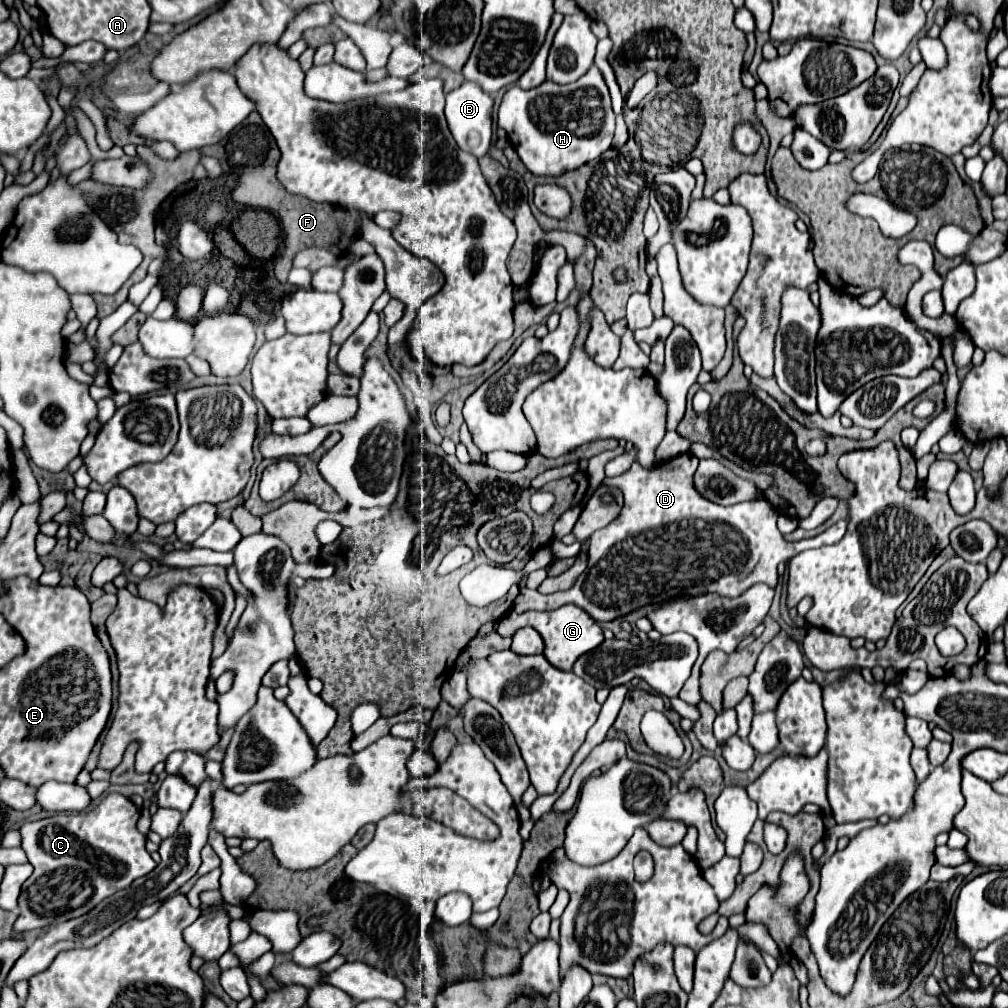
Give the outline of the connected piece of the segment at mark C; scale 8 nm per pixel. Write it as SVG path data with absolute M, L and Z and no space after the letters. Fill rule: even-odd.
M107 794L93 810L73 812L73 814L55 814L37 822L27 822L19 828L21 832L21 848L27 854L29 864L33 866L33 874L21 886L19 908L21 914L13 924L15 932L29 932L37 928L47 928L53 924L67 922L71 918L79 918L93 910L103 898L115 894L117 890L127 888L133 880L149 874L157 864L145 850L147 838L137 830L139 810L135 804L123 794Z

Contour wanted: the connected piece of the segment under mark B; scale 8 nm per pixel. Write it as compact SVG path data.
M463 82L463 86L459 86L457 90L447 94L447 104L445 104L445 118L447 118L447 126L457 142L457 146L477 158L485 156L487 150L491 148L491 136L493 136L493 120L491 120L491 112L493 112L493 98L489 94L485 94L475 82Z

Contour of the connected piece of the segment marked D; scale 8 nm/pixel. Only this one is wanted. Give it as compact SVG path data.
M685 452L685 454L679 454L679 456L675 456L675 458L665 460L665 462L661 462L661 464L655 464L653 468L643 468L639 462L633 462L631 468L629 468L627 472L623 472L623 474L619 474L619 476L615 476L615 478L605 478L605 480L601 482L601 486L615 486L615 488L619 488L619 490L623 492L623 496L625 496L625 506L623 506L619 518L617 518L613 524L609 524L607 528L599 530L597 534L593 534L593 536L589 538L589 562L587 562L587 568L583 570L583 574L577 578L577 582L575 582L569 590L557 592L557 594L551 594L551 596L543 596L543 594L539 594L537 590L521 588L521 592L519 592L517 600L515 600L515 608L513 608L513 610L515 610L515 612L527 612L527 610L555 610L555 608L559 608L559 606L571 602L571 604L583 608L587 614L591 614L593 620L597 620L597 622L607 622L607 620L613 620L613 618L617 618L617 616L629 614L629 612L633 612L633 610L639 608L639 606L659 604L659 602L663 602L663 600L679 598L679 596L687 598L687 596L697 596L697 594L705 594L705 592L719 592L719 594L725 594L725 596L735 598L737 594L743 594L747 588L751 588L753 584L759 584L759 582L763 582L763 584L775 588L775 586L777 586L777 566L779 566L781 562L787 562L787 560L793 558L795 554L803 552L803 550L807 548L807 546L805 546L807 542L813 542L813 548L819 548L819 546L825 546L825 544L837 544L837 542L843 538L845 528L847 528L847 522L845 522L845 520L839 520L837 524L833 524L831 528L827 528L827 530L825 530L823 534L819 534L819 536L813 536L813 538L807 538L807 540L799 540L799 542L787 542L787 540L783 538L783 534L777 530L777 524L775 524L775 508L773 508L767 500L741 502L741 504L737 504L737 506L717 506L717 504L713 504L713 502L701 498L701 494L697 494L697 490L693 490L693 470L697 468L697 462L699 462L699 460L697 460L691 452Z

